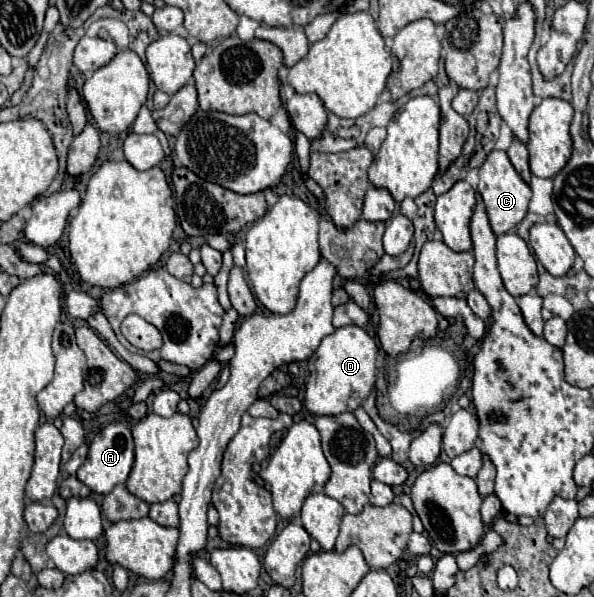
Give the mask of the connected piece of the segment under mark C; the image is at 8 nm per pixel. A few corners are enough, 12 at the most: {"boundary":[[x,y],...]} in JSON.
{"boundary":[[492,150],[478,192],[494,234],[522,222],[532,196],[508,154]]}

